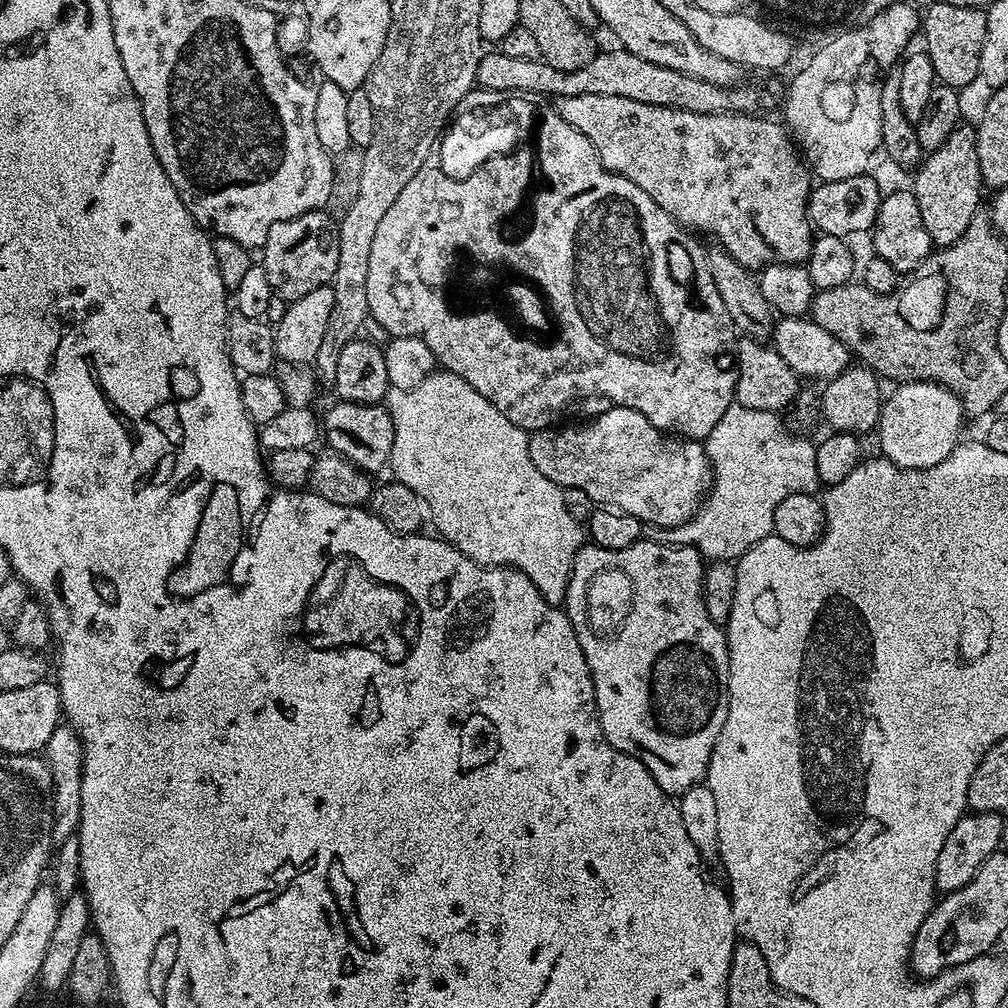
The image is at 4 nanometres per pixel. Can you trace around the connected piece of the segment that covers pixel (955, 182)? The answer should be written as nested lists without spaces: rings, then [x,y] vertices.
[[[975,127],[956,128],[954,134],[950,134],[942,146],[938,146],[938,150],[927,153],[918,171],[920,173],[914,176],[914,191],[918,210],[922,210],[922,226],[926,226],[926,234],[930,234],[937,249],[948,248],[966,234],[970,222],[981,211],[982,181]]]

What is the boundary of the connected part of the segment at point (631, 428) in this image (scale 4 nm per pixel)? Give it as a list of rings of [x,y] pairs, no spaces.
[[[611,408],[601,416],[593,416],[581,424],[584,424],[581,428],[560,426],[555,430],[541,430],[529,435],[530,462],[534,462],[538,471],[550,478],[550,482],[563,489],[586,490],[586,494],[590,494],[590,498],[597,505],[634,514],[634,518],[638,518],[645,525],[657,524],[657,529],[660,530],[676,528],[696,515],[710,476],[708,453],[701,441],[673,438],[654,427],[641,412],[629,408]]]

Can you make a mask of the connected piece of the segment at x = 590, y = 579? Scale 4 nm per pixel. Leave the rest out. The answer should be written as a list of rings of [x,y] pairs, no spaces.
[[[641,538],[636,544],[626,546],[626,550],[606,550],[591,542],[585,543],[576,552],[572,563],[572,571],[568,578],[568,595],[566,611],[576,631],[578,642],[582,646],[582,654],[586,654],[586,662],[592,671],[592,681],[596,691],[596,712],[600,716],[602,734],[610,746],[614,746],[626,756],[632,756],[669,794],[682,794],[694,785],[701,783],[708,775],[708,763],[712,757],[712,747],[716,745],[718,734],[722,734],[722,726],[728,713],[728,637],[721,625],[715,624],[704,605],[704,569],[705,561],[700,551],[687,546],[665,544],[659,539]]]

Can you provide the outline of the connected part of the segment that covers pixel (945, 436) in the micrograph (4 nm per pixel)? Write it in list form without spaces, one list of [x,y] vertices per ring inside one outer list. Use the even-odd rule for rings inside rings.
[[[927,380],[904,382],[897,388],[900,389],[889,400],[887,397],[883,401],[880,410],[878,431],[883,459],[898,465],[900,468],[929,468],[934,466],[942,457],[953,452],[961,439],[960,423],[965,423],[966,417],[960,399],[949,388],[944,388],[940,384],[934,384]]]

